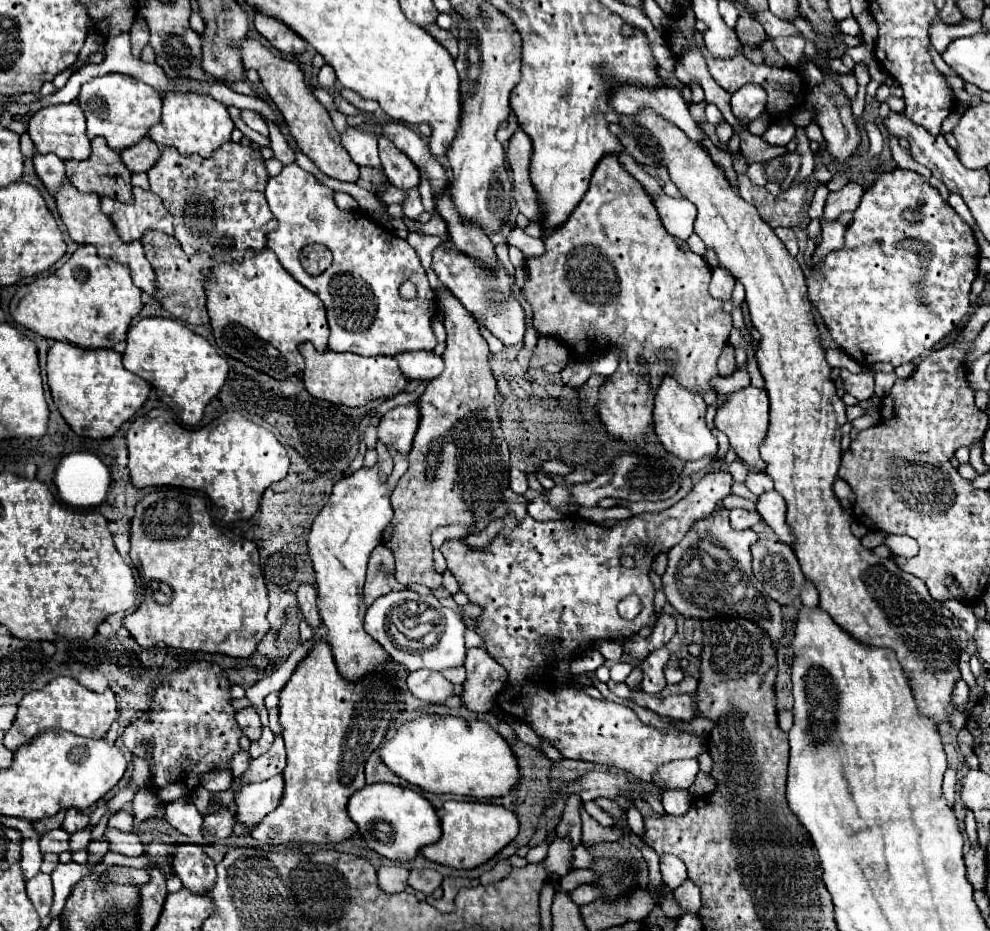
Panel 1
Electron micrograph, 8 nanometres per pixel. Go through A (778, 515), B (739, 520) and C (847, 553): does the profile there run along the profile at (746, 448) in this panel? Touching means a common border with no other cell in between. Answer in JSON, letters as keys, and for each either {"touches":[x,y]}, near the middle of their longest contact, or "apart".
{"A":"apart","B":"apart","C":{"touches":[766,430]}}

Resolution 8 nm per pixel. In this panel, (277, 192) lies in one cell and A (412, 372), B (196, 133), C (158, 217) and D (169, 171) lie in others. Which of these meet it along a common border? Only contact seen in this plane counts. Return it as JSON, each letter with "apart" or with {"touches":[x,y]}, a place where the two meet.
{"A":{"touches":[413,350]},"B":"apart","C":"apart","D":{"touches":[271,211]}}

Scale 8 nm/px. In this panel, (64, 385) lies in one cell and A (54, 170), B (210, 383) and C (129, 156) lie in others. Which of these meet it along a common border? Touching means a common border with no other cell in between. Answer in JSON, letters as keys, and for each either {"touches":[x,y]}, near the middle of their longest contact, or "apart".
{"A":"apart","B":{"touches":[136,374]},"C":"apart"}

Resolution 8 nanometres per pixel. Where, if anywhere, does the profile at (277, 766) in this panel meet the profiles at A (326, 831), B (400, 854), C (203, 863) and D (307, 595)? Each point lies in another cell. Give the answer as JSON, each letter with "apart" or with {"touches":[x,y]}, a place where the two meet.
{"A":{"touches":[285,752]},"B":"apart","C":"apart","D":"apart"}

